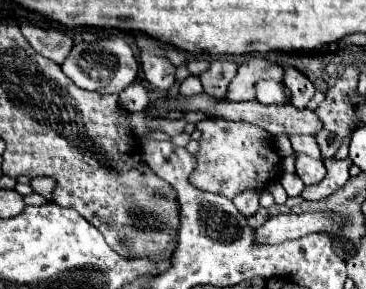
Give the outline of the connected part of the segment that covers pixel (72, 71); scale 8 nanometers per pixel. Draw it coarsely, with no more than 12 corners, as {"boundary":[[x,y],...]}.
{"boundary":[[112,32],[74,44],[62,72],[84,90],[120,94],[138,62]]}

